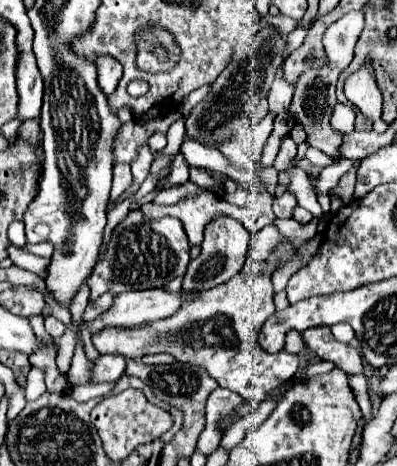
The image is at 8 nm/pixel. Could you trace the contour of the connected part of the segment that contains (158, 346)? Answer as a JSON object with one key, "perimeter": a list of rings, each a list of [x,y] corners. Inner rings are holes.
{"perimeter":[[[274,224],[262,228],[250,240],[240,274],[216,288],[202,290],[198,300],[188,300],[182,308],[178,308],[178,312],[174,312],[174,316],[138,328],[112,328],[98,332],[92,338],[96,350],[100,354],[120,354],[124,358],[142,358],[146,354],[168,352],[178,362],[206,368],[218,386],[240,394],[244,402],[250,402],[252,406],[260,404],[270,390],[288,382],[298,372],[296,354],[268,354],[256,342],[264,320],[274,314],[271,278],[280,260],[270,260],[270,254],[276,252],[282,242],[286,242],[286,238],[278,232],[278,228],[274,228]],[[184,330],[186,340],[182,340]]]}

